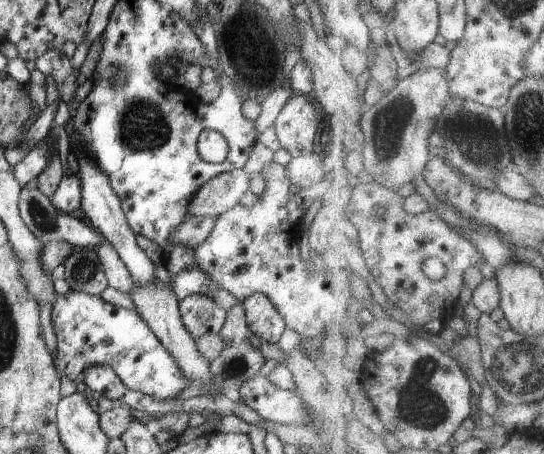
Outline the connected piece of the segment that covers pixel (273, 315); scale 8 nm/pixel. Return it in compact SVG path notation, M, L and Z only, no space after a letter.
M254 293L241 303L249 329L259 336L262 342L277 343L286 326L284 318L272 301L262 293Z

